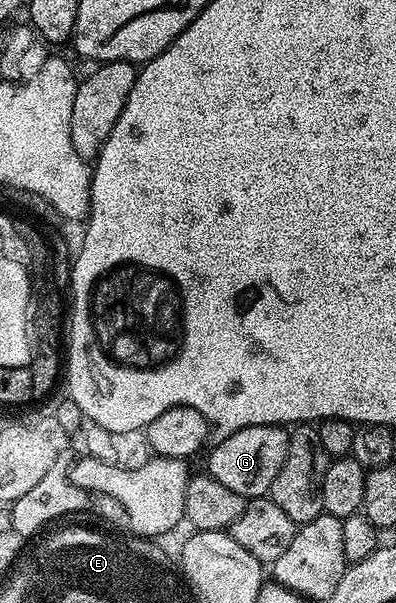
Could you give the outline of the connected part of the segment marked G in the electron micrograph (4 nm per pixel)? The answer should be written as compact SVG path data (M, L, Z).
M265 424L264 426L248 426L244 430L236 430L230 436L222 436L214 449L211 447L210 468L208 475L216 478L216 482L224 482L228 490L247 498L262 498L267 495L276 478L280 474L280 466L284 466L284 458L288 454L290 433L281 424Z

